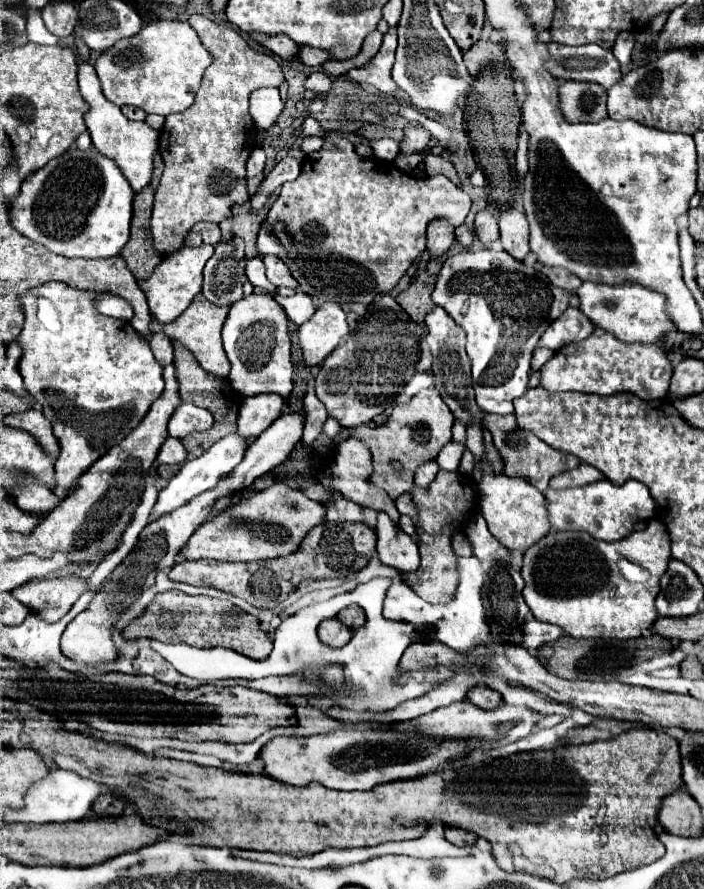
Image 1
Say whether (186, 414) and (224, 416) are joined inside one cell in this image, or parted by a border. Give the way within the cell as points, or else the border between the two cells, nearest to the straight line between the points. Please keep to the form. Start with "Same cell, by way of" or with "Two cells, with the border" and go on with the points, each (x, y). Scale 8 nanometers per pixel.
Two cells, with the border (181, 440), (191, 433), (209, 430), (214, 423), (213, 414), (209, 413), (207, 409), (188, 404), (188, 402), (182, 402)

